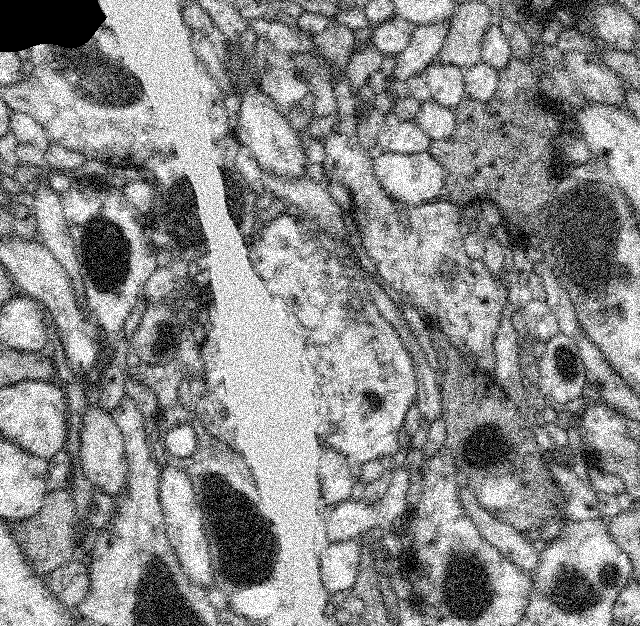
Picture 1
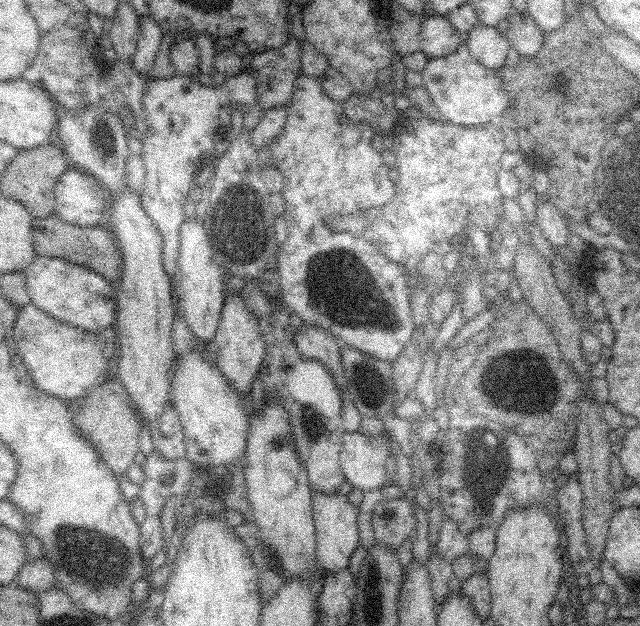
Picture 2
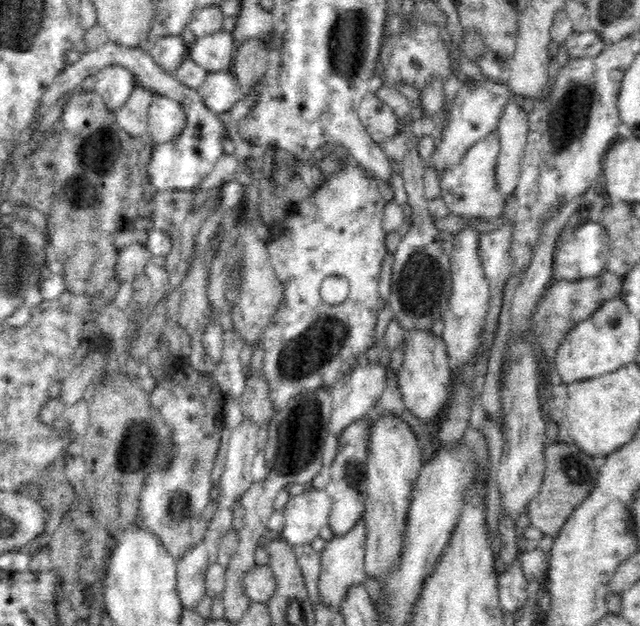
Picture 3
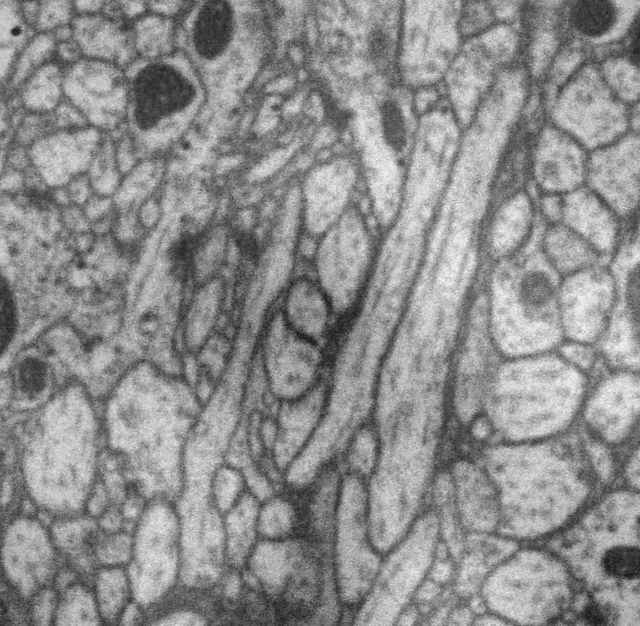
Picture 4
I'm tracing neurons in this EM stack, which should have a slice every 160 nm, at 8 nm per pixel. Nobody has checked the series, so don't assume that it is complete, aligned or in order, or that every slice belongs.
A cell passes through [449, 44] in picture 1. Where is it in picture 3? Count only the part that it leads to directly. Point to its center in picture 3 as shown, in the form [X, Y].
[125, 11]

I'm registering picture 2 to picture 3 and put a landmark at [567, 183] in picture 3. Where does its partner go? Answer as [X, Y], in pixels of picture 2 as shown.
[91, 130]

